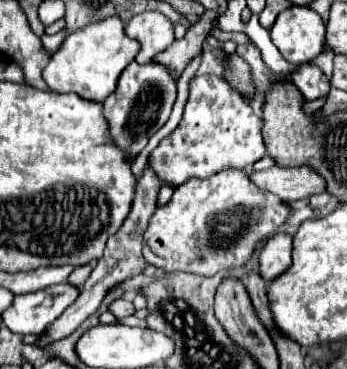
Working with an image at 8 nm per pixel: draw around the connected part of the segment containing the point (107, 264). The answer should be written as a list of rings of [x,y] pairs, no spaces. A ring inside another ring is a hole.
[[[146,166],[142,178],[138,180],[136,196],[134,196],[132,210],[130,210],[128,218],[124,220],[124,224],[120,226],[120,230],[118,230],[112,238],[108,238],[108,244],[106,244],[106,250],[104,250],[102,258],[98,260],[96,268],[94,268],[92,274],[90,274],[90,278],[88,278],[88,280],[84,282],[84,286],[82,286],[80,298],[76,298],[74,306],[68,306],[68,310],[64,310],[64,314],[62,314],[56,322],[52,322],[52,326],[48,326],[48,330],[44,330],[44,334],[38,338],[36,344],[38,344],[40,348],[46,348],[48,344],[52,344],[52,342],[56,342],[56,340],[60,340],[60,338],[70,336],[92,312],[98,310],[98,306],[100,306],[104,294],[106,294],[114,284],[120,284],[122,280],[132,278],[132,276],[136,276],[136,274],[140,274],[140,272],[144,270],[146,262],[144,262],[144,256],[142,256],[142,234],[144,234],[144,230],[146,230],[146,226],[148,226],[148,222],[150,222],[154,210],[156,210],[156,196],[158,196],[160,186],[162,186],[162,182],[160,182],[160,180],[156,178],[156,174]]]

